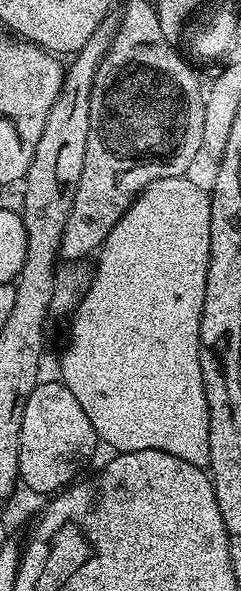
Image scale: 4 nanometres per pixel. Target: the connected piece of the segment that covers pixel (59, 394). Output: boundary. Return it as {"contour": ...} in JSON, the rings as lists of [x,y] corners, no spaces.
{"contour":[[[55,383],[37,384],[26,402],[26,414],[22,414],[20,480],[27,491],[41,494],[56,494],[67,489],[81,475],[80,467],[91,458],[98,445],[94,426],[90,426],[86,410],[78,406],[78,398],[70,394],[64,383]]]}

